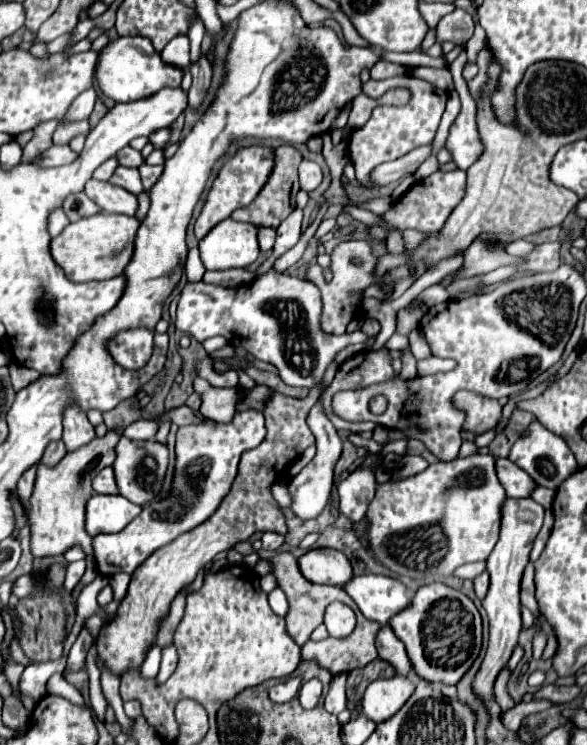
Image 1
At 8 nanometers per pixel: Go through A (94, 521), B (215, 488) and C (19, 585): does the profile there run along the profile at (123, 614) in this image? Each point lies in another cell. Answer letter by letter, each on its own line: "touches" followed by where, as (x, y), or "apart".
A: apart
B: touches (218, 504)
C: apart

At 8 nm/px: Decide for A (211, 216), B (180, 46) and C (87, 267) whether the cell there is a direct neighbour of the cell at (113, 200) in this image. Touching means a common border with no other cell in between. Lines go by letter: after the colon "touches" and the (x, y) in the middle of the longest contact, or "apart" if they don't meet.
A: apart
B: apart
C: touches (118, 213)

